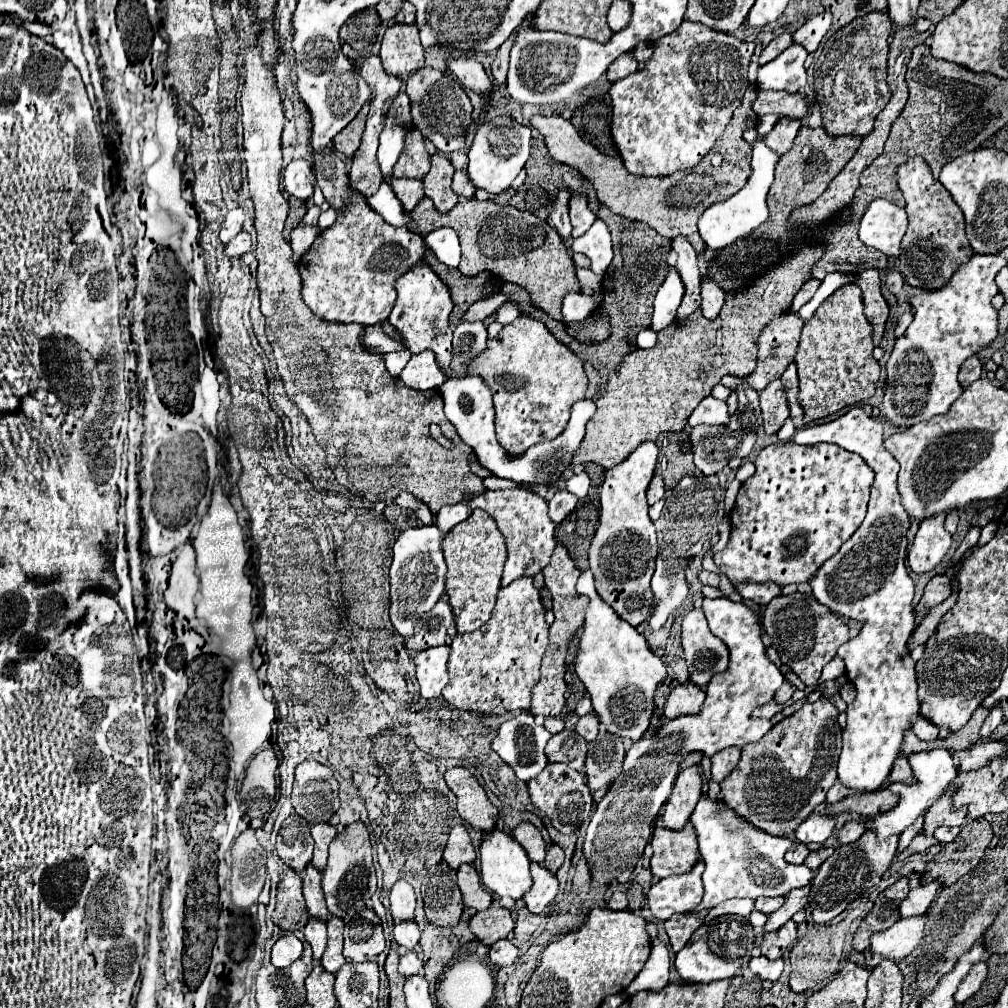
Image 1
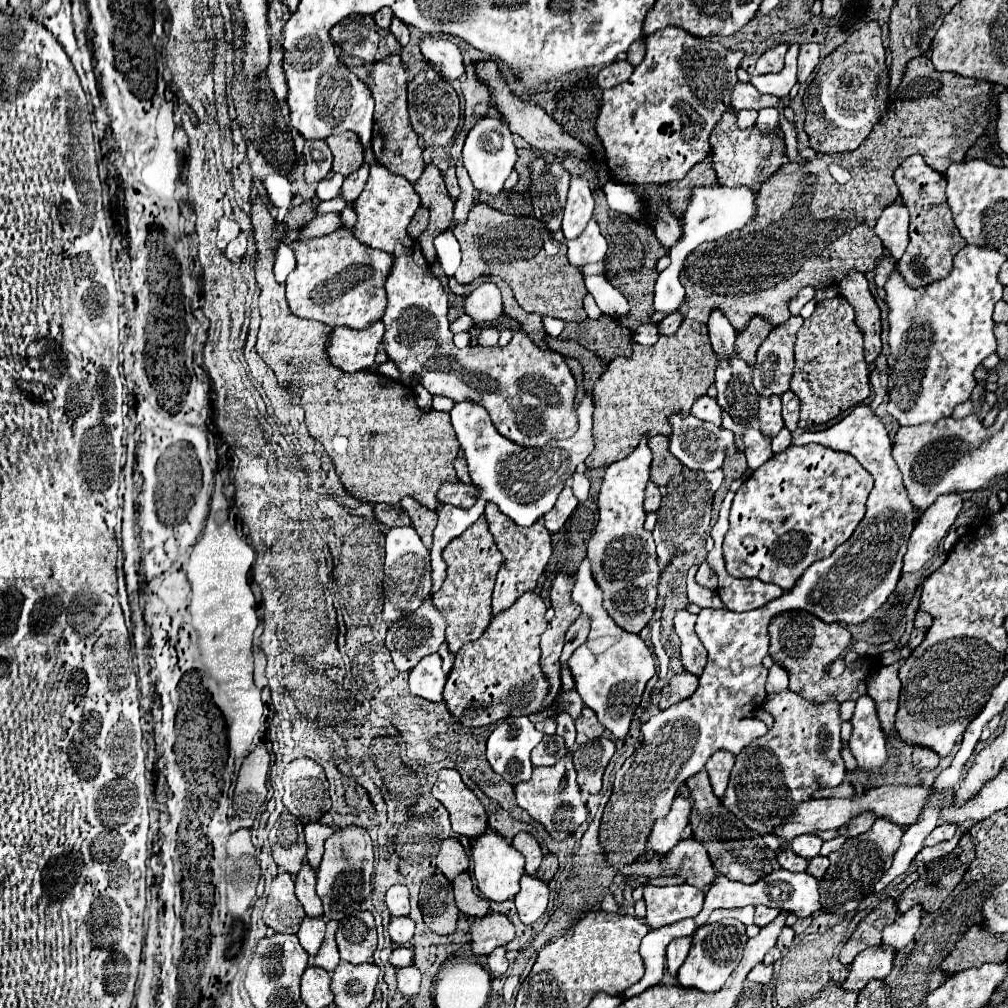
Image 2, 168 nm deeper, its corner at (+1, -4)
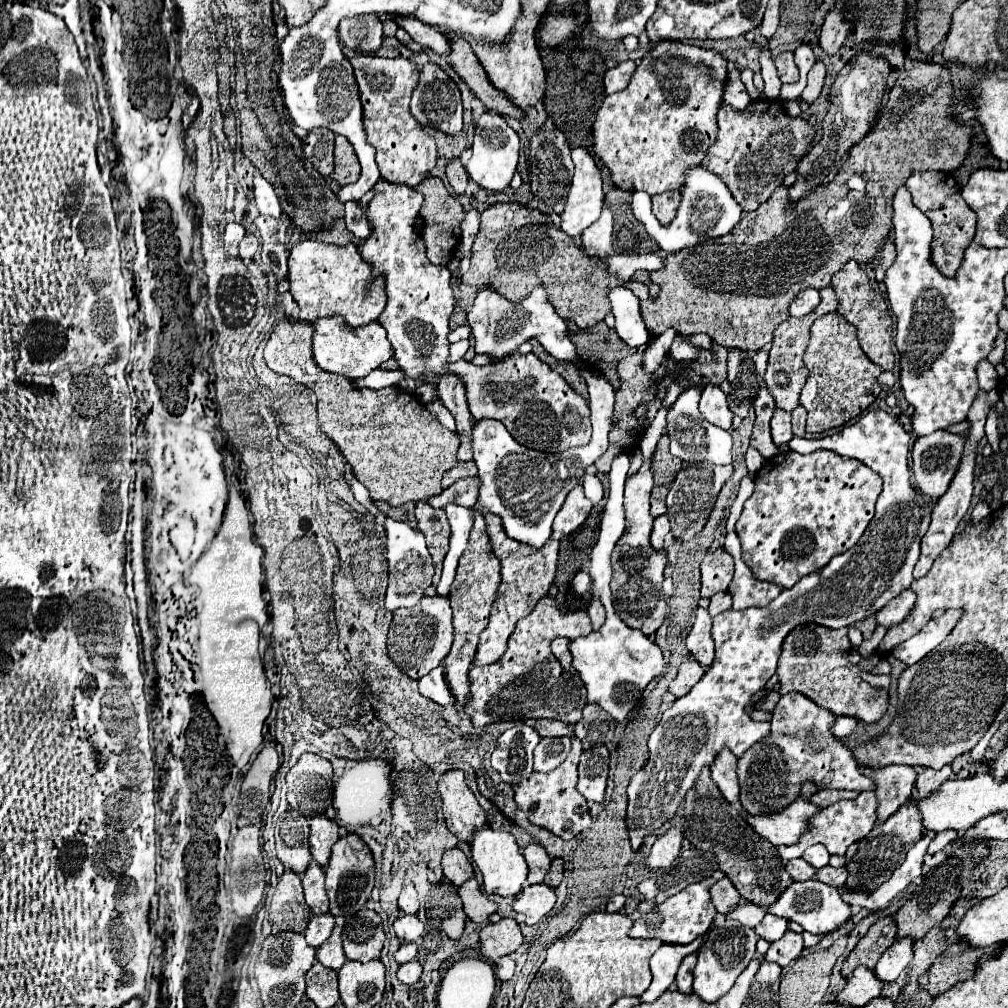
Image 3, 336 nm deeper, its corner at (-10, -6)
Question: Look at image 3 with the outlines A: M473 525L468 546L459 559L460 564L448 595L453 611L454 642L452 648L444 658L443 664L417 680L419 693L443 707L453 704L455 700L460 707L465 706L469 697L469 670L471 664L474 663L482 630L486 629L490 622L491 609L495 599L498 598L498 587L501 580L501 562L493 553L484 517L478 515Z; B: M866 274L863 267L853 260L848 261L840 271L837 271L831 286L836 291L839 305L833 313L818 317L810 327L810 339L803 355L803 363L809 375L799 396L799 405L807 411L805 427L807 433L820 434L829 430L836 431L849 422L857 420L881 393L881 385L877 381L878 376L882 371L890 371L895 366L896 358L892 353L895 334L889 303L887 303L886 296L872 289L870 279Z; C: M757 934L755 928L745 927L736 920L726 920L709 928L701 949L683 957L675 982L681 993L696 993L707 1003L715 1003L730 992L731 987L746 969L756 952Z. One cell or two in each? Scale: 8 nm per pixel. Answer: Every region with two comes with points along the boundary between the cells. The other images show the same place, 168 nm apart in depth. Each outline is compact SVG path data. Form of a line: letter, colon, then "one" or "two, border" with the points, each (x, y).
A: two, border (443, 664), (447, 684), (456, 699)
B: two, border (836, 312), (839, 312), (856, 329), (857, 339), (863, 352), (883, 370)
C: two, border (697, 952), (692, 970), (693, 991)

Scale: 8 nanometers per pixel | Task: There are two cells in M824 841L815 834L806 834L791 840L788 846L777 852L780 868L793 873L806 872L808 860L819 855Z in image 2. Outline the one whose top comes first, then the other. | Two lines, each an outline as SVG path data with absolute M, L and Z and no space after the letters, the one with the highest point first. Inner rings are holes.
M806 834L791 840L788 843L788 847L794 851L799 857L803 857L805 860L814 859L819 855L819 851L824 841L815 834Z
M788 846L783 847L780 852L777 852L777 862L780 868L793 873L806 872L808 866L808 860L796 855Z

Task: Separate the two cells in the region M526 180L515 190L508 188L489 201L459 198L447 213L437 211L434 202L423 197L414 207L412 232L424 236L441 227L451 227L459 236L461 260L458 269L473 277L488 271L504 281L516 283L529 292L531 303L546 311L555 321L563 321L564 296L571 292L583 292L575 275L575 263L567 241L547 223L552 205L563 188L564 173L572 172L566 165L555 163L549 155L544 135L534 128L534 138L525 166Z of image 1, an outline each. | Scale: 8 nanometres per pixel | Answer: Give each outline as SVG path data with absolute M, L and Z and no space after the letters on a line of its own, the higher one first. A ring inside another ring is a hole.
M534 128L534 138L531 141L531 150L528 161L525 166L526 180L524 184L515 190L514 188L508 188L502 194L499 194L494 200L501 205L510 205L520 209L521 211L528 211L547 221L549 219L550 210L552 205L556 202L556 197L563 188L562 179L564 173L572 172L571 168L566 165L555 163L551 155L549 155L548 147L546 147L544 135L539 134L539 131Z
M423 197L414 207L412 232L424 236L441 227L451 227L459 236L461 260L458 269L473 277L488 271L504 281L516 283L529 292L531 303L546 311L555 321L563 321L564 296L571 292L583 292L575 275L575 263L567 241L558 235L547 221L514 206L498 204L496 200L459 198L447 213L437 211L434 202Z

